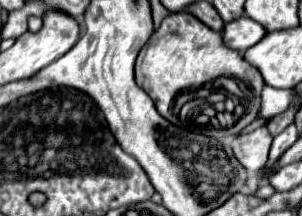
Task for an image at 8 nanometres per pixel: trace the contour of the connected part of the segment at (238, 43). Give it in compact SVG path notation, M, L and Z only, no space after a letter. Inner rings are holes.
M240 18L238 22L226 24L222 36L224 36L226 46L244 54L248 48L252 48L266 36L266 30L250 18Z

